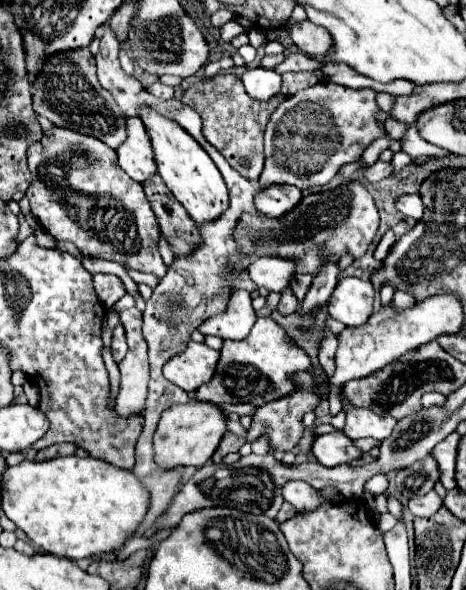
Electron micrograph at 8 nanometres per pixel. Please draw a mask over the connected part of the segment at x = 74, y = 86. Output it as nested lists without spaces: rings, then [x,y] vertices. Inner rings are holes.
[[[88,47],[80,51],[68,51],[68,55],[52,55],[52,59],[44,63],[40,79],[34,83],[32,101],[34,111],[52,121],[56,127],[68,127],[96,137],[112,149],[118,149],[126,139],[126,117],[112,99],[110,91],[100,87],[96,77],[96,63]]]

